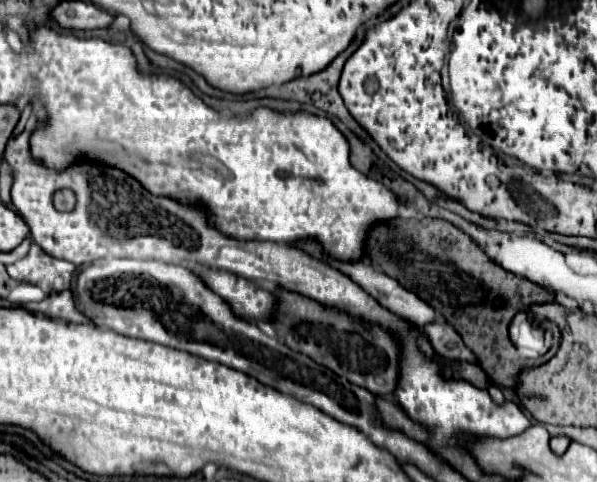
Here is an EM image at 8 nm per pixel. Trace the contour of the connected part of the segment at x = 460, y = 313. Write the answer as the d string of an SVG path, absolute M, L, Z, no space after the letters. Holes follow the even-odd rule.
M399 216L391 218L391 220L379 220L367 232L365 256L371 262L371 266L375 266L379 272L391 276L393 280L397 280L403 288L407 288L409 292L419 296L423 302L427 302L437 314L445 316L445 320L459 332L463 342L477 354L481 368L489 374L489 378L495 384L513 388L521 368L541 364L541 362L533 362L529 358L523 360L519 356L517 348L509 340L507 328L509 328L513 316L521 310L521 306L527 308L533 302L551 302L549 290L545 290L533 282L521 280L515 274L503 270L499 264L493 264L493 260L489 260L487 254L479 246L475 246L473 240L465 232L455 228L451 222L439 220L439 218L419 220L419 218L399 218ZM487 294L503 296L507 304L499 310L491 310L491 304L487 302Z

